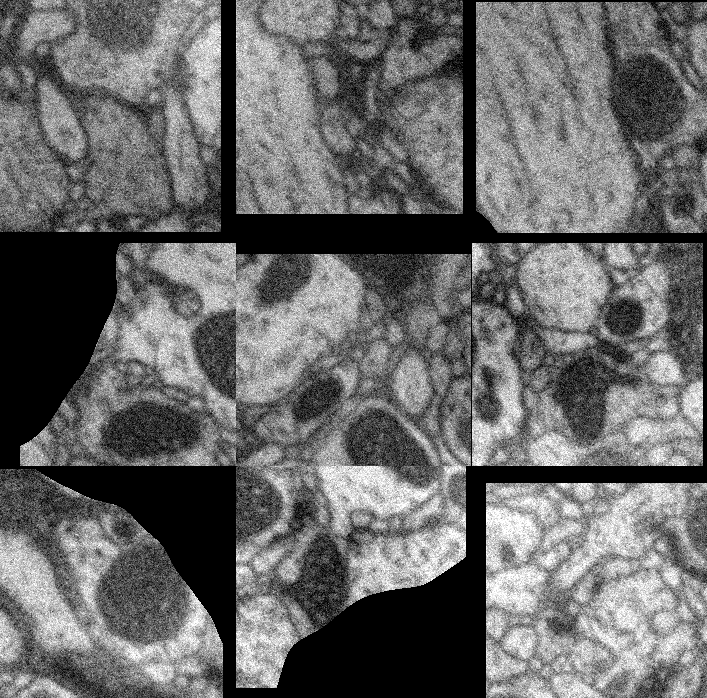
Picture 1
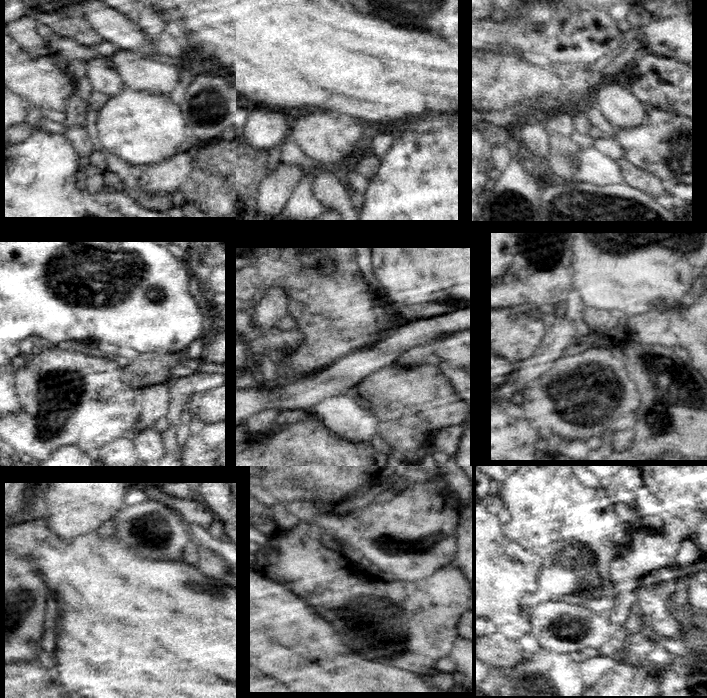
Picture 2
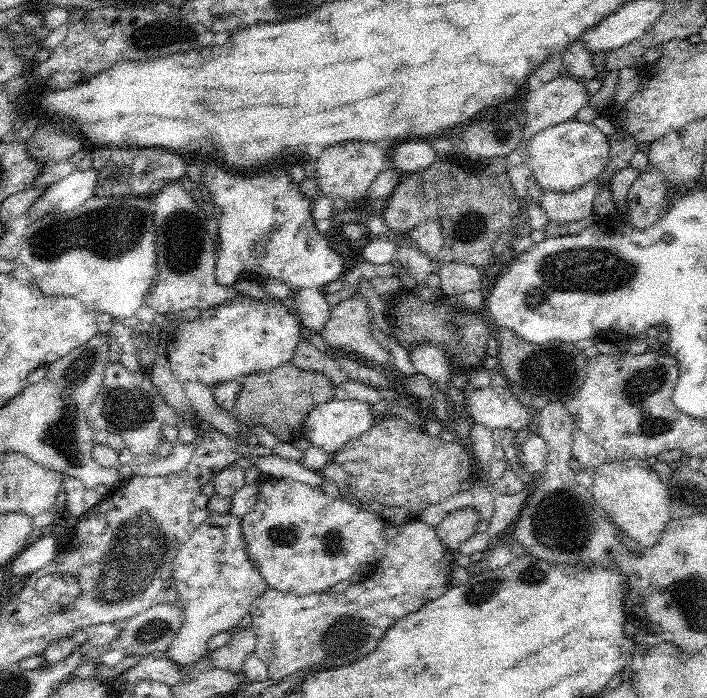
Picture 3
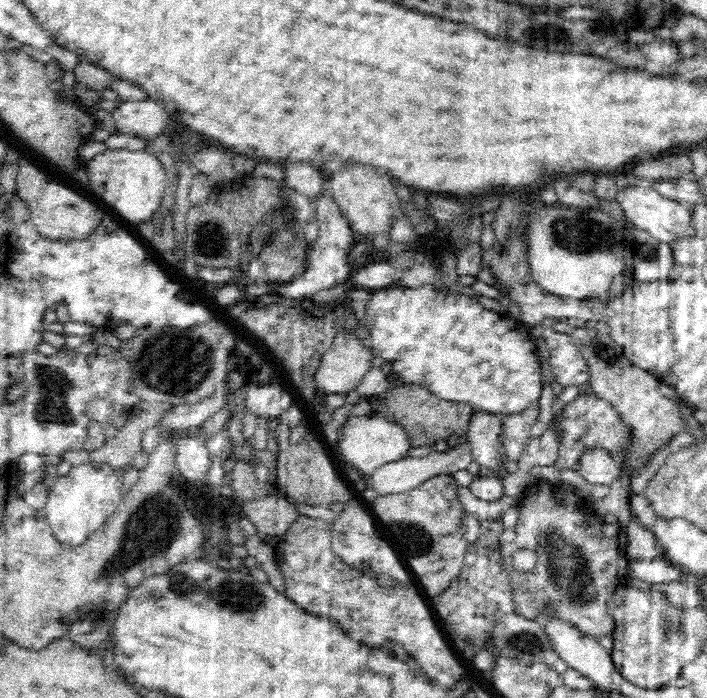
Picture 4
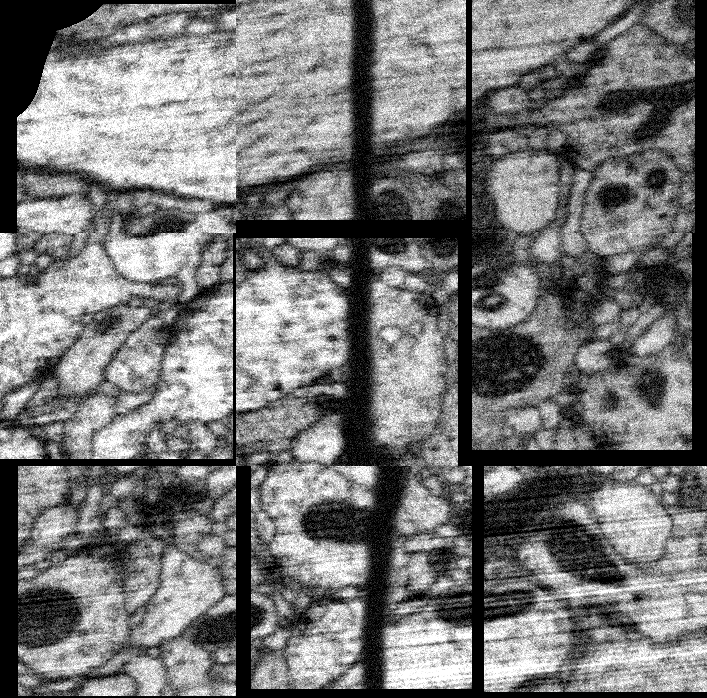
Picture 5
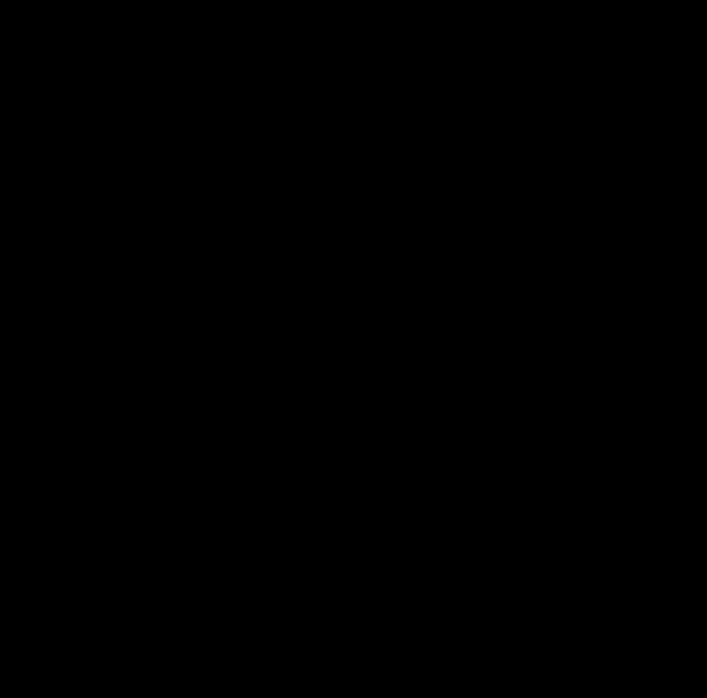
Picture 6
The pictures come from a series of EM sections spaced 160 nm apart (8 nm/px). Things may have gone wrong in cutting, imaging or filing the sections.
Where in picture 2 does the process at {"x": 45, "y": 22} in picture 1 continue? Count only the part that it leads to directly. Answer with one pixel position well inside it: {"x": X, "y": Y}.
{"x": 273, "y": 306}

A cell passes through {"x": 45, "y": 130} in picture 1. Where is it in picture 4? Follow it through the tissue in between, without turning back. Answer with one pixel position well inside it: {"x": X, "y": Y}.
{"x": 367, "y": 442}

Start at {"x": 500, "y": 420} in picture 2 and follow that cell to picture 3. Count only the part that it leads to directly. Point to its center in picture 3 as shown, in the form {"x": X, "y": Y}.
{"x": 214, "y": 451}

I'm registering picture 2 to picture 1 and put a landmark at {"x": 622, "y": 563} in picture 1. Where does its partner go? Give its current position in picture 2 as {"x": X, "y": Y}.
{"x": 501, "y": 482}

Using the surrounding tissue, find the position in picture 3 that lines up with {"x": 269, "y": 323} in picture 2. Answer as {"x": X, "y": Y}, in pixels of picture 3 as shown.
{"x": 435, "y": 308}

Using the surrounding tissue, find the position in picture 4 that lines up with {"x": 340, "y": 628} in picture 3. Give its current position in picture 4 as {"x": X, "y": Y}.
{"x": 378, "y": 617}

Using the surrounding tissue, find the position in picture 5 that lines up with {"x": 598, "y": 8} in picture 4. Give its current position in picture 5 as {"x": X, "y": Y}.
{"x": 137, "y": 8}

